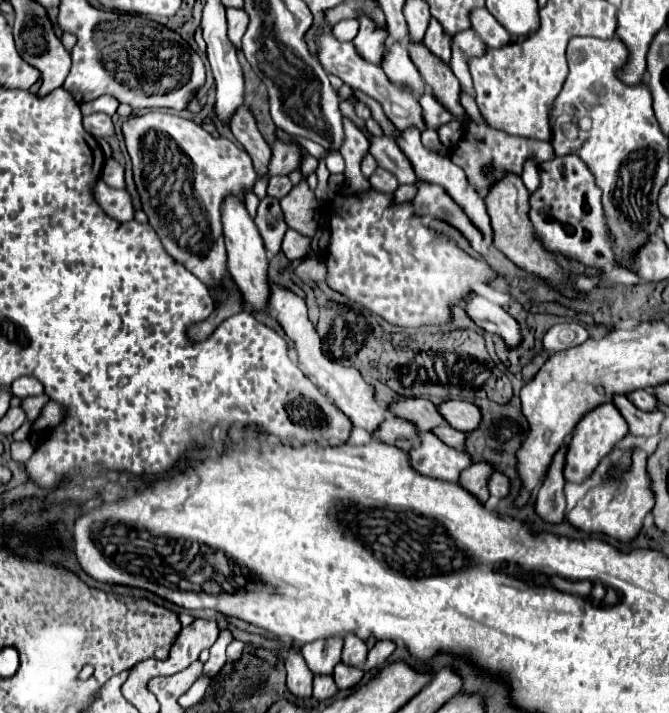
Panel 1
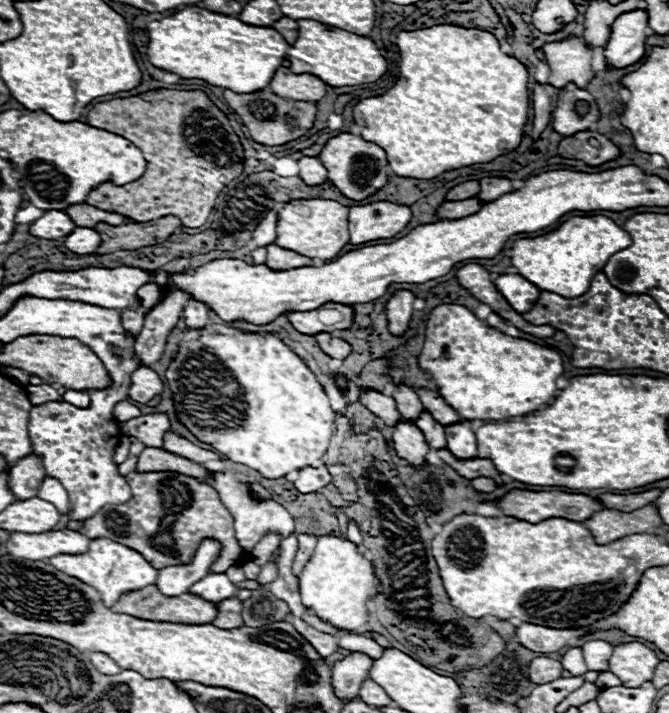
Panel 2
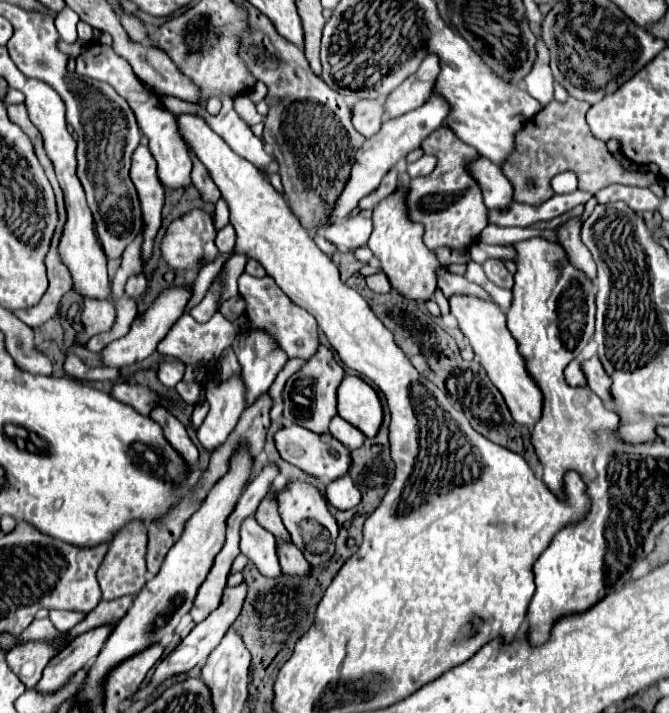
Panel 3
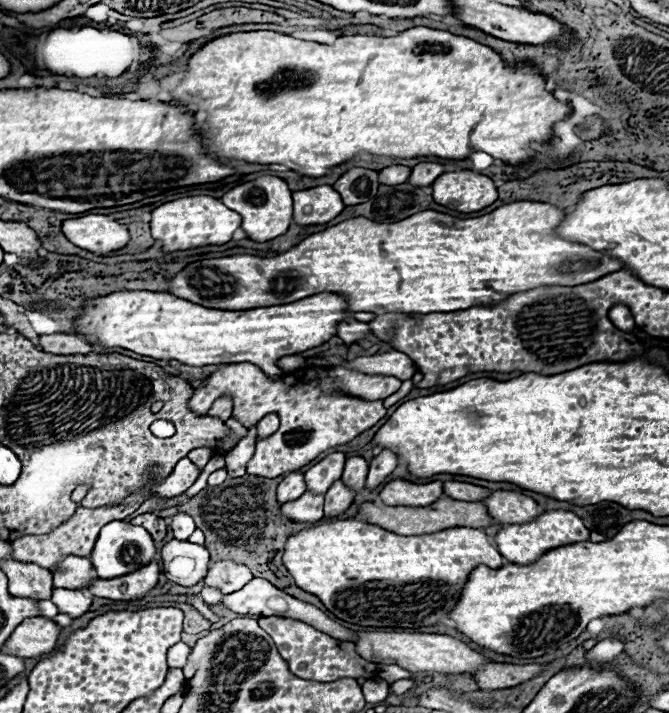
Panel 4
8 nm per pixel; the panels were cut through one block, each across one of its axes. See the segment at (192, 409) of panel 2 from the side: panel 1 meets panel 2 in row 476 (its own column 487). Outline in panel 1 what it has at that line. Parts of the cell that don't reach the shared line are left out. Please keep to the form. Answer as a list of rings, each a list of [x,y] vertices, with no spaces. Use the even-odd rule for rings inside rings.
[[[370,190],[362,196],[342,196],[338,194],[328,206],[336,218],[332,218],[332,242],[326,258],[328,266],[328,284],[332,290],[344,294],[346,298],[366,306],[368,310],[382,316],[386,322],[400,328],[422,328],[422,326],[440,326],[450,322],[450,304],[454,300],[462,300],[468,292],[472,292],[480,284],[488,284],[492,278],[492,270],[484,266],[484,262],[476,262],[464,250],[460,250],[446,236],[436,234],[428,226],[422,224],[418,216],[414,216],[412,204],[394,204],[390,194],[382,194]]]

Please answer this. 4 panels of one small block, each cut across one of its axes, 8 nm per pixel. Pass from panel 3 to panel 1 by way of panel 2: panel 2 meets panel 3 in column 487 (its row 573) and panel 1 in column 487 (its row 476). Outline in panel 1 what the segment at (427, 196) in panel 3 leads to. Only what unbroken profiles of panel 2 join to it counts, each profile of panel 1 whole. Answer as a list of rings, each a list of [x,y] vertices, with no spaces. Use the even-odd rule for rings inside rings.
[[[470,122],[464,130],[464,136],[460,138],[460,142],[450,148],[450,160],[460,166],[466,172],[468,184],[484,198],[486,192],[500,182],[500,178],[504,178],[506,174],[522,174],[524,162],[532,158],[536,166],[540,166],[546,160],[552,160],[552,144],[550,142],[540,142],[534,138],[520,138],[520,136],[510,136],[498,130],[492,130],[486,124],[476,124]]]

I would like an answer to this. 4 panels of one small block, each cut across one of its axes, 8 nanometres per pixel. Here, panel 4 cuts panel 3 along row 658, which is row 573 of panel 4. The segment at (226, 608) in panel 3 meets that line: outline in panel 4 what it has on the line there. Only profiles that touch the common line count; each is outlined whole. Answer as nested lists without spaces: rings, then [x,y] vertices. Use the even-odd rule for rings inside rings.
[[[170,540],[162,546],[162,572],[170,582],[192,586],[208,572],[210,554],[204,546],[186,540]]]

